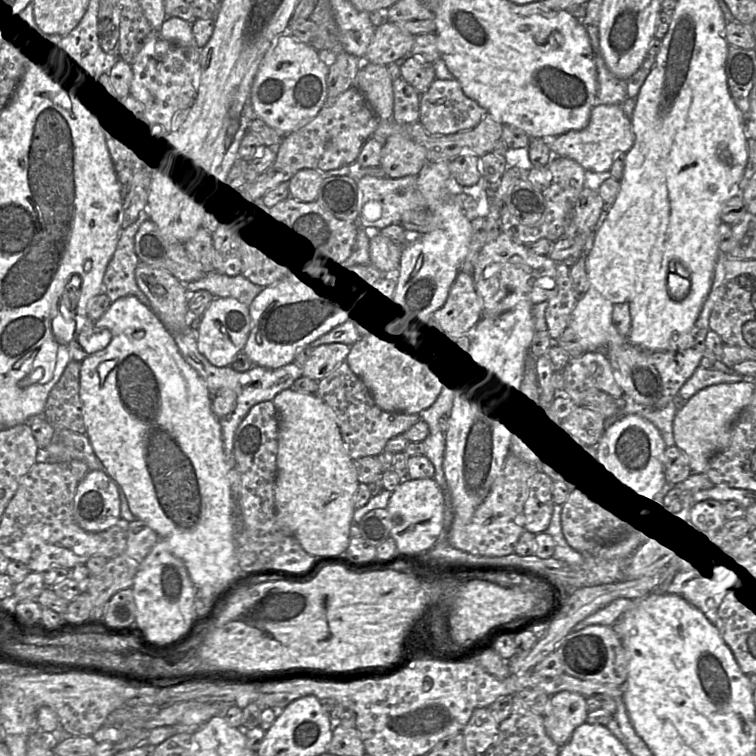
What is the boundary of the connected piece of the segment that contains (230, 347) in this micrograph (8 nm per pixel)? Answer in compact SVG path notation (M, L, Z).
M232 297L214 298L201 315L198 328L195 332L197 348L201 354L214 366L229 367L236 355L243 351L251 330L249 306Z

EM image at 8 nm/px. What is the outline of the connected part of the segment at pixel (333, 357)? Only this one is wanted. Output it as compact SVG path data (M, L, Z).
M330 343L314 348L302 366L302 376L320 381L346 360L350 347L343 343Z

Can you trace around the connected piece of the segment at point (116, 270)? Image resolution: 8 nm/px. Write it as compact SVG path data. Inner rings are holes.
M141 211L130 226L122 230L115 252L109 261L103 276L103 293L111 303L117 299L132 295L142 304L151 307L147 296L139 289L135 280L135 269L140 260L135 253L135 235L141 224L149 220L146 211Z

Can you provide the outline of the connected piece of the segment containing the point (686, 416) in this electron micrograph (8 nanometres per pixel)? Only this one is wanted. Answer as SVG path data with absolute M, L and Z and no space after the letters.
M753 380L712 385L697 392L678 410L673 421L675 446L687 455L692 473L705 474L711 458L729 447L732 428L750 403L754 386Z

